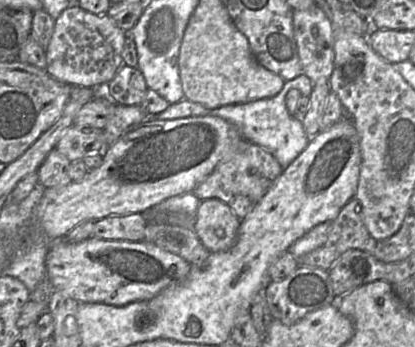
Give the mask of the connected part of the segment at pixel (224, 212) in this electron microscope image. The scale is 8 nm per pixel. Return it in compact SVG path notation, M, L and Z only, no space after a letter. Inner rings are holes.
M212 198L200 201L194 231L208 251L221 252L234 245L240 223L229 204Z

